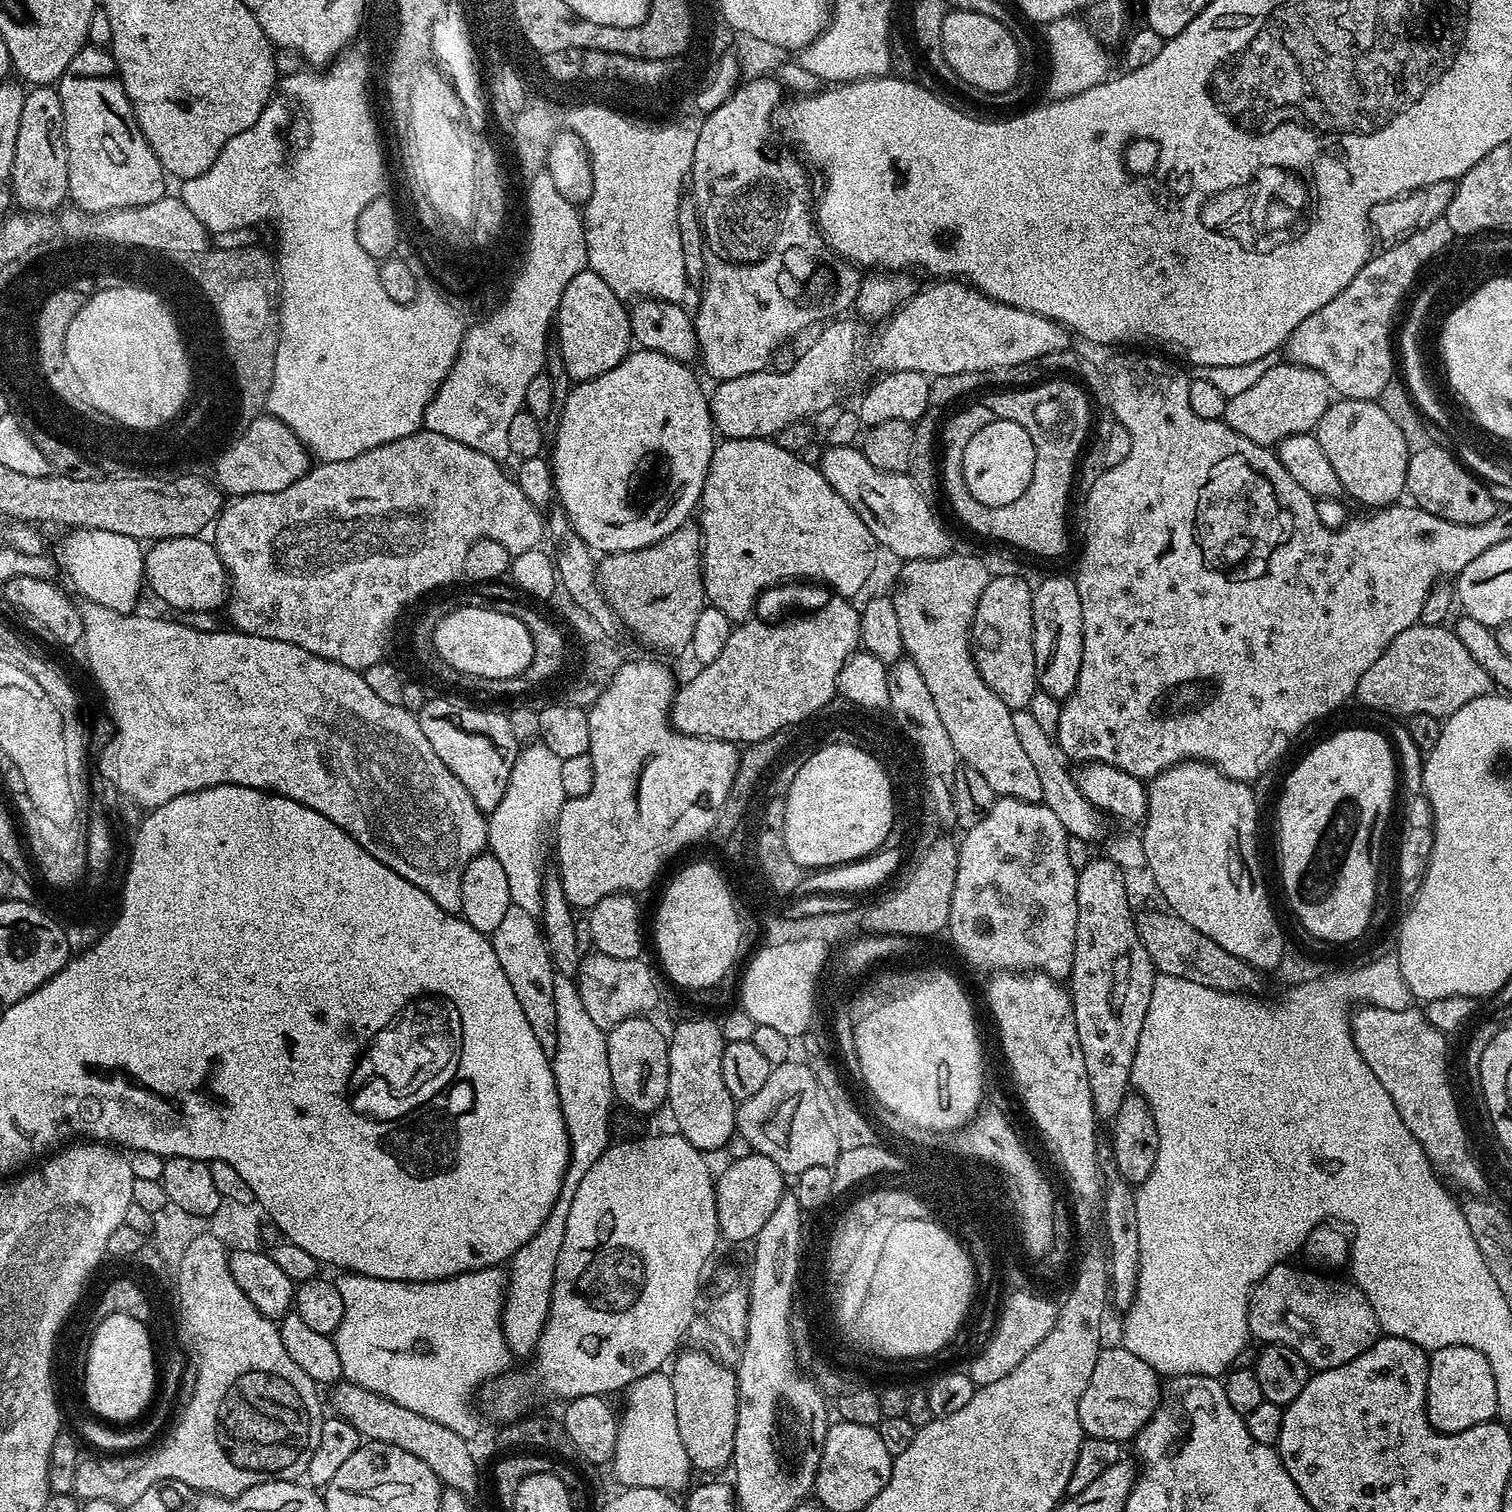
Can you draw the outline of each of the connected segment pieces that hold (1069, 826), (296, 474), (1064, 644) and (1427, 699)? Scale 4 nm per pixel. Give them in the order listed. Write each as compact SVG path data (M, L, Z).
M1028 708L1015 709L1012 714L1012 721L1022 750L1029 755L1030 762L1033 763L1038 778L1041 779L1042 802L1054 811L1069 835L1082 837L1089 842L1093 841L1093 837L1098 832L1098 815L1100 814L1095 805L1089 803L1083 795L1075 790L1075 779L1071 771L1068 772L1067 770L1070 767L1068 756L1061 750L1055 739L1042 730Z
M260 420L248 433L246 440L232 448L228 456L221 460L220 477L215 483L229 497L239 498L250 492L277 492L286 490L310 471L310 454L302 453L300 445L293 440L292 433L277 424L276 420Z
M1071 575L1052 576L1049 580L1044 580L1039 585L1035 585L1032 594L1032 641L1034 642L1034 666L1036 667L1036 682L1038 688L1048 695L1052 695L1056 701L1063 702L1074 690L1078 682L1078 666L1082 666L1082 650L1084 649L1084 639L1082 638L1082 598L1078 598L1078 586Z
M1417 622L1402 630L1402 634L1398 634L1398 638L1394 638L1390 646L1386 646L1378 662L1374 662L1374 666L1370 666L1366 674L1362 674L1354 696L1376 712L1389 712L1388 716L1392 718L1407 718L1414 714L1430 714L1437 718L1447 718L1462 706L1466 706L1466 702L1479 696L1489 695L1493 688L1491 677L1474 660L1473 655L1466 650L1451 627Z

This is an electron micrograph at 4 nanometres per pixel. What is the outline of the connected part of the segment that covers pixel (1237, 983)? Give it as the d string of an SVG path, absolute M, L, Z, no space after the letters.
M1141 911L1135 921L1136 932L1140 935L1146 954L1150 954L1152 966L1157 973L1186 978L1190 982L1198 982L1202 986L1210 986L1223 992L1259 993L1260 980L1256 977L1259 975L1252 965L1230 954L1230 950L1222 950L1222 946L1218 946L1214 938L1206 938L1202 930L1194 930L1194 926L1182 922L1182 918L1175 914L1152 911Z

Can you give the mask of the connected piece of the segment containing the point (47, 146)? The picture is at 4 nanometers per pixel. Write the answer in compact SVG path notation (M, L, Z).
M52 86L27 89L18 122L18 140L14 146L12 194L25 213L34 207L55 209L60 196L68 192L68 151L64 141L64 119L60 93Z

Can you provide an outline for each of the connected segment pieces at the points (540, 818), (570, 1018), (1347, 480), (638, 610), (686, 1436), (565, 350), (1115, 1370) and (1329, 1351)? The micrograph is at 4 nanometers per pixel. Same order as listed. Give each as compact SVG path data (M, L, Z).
M534 742L517 753L506 794L488 818L488 845L506 873L515 907L537 917L541 912L541 886L544 870L540 856L540 838L547 822L560 815L568 798L562 787L561 762L544 744Z
M571 976L554 978L554 1018L556 1019L556 1050L551 1053L552 1073L556 1083L558 1102L562 1106L562 1118L566 1122L566 1134L570 1154L566 1174L562 1178L562 1190L558 1190L558 1198L530 1242L526 1242L516 1252L514 1265L516 1269L510 1272L506 1280L506 1291L502 1296L502 1311L500 1313L500 1325L504 1327L504 1337L513 1353L528 1352L540 1343L540 1335L544 1329L544 1323L548 1321L550 1310L550 1298L552 1287L556 1281L556 1267L558 1266L558 1250L562 1248L562 1237L566 1234L566 1218L570 1218L570 1205L574 1202L574 1193L578 1191L578 1185L582 1183L582 1177L590 1171L590 1166L602 1158L602 1154L608 1149L610 1137L608 1137L608 1123L612 1120L612 1104L614 1105L614 1093L612 1079L610 1078L610 1058L608 1057L608 1033L590 1018L582 998L578 994L575 981Z
M1337 399L1322 414L1314 434L1349 497L1352 495L1354 499L1378 509L1397 503L1405 495L1410 453L1402 431L1379 402Z
M689 522L678 526L678 530L674 530L670 535L661 538L657 544L652 544L649 548L642 550L630 550L629 552L609 552L599 561L598 579L600 581L600 591L604 593L604 598L608 605L611 606L615 619L620 620L645 644L648 648L657 648L660 652L680 652L689 647L694 634L694 626L698 623L698 614L702 614L702 610L706 606L706 597L704 595L704 538L695 523Z
M681 1351L671 1361L670 1377L674 1390L674 1413L678 1422L679 1437L682 1438L686 1454L689 1455L691 1467L697 1473L698 1471L716 1472L719 1468L729 1467L732 1464L738 1418L736 1373L711 1352L696 1351L700 1352Z
M582 270L574 278L570 278L570 282L562 294L560 309L556 311L554 332L560 335L558 353L572 382L598 378L602 374L606 374L606 370L614 370L614 366L618 366L628 357L634 344L632 321L629 309L626 304L624 308L624 304L620 300L623 299L597 272Z
M1123 1346L1116 1348L1101 1347L1098 1362L1094 1362L1094 1374L1090 1374L1090 1382L1086 1382L1086 1390L1082 1390L1082 1398L1078 1402L1078 1422L1082 1426L1085 1437L1110 1438L1121 1442L1135 1441L1146 1426L1146 1422L1156 1412L1162 1395L1161 1377L1138 1354L1130 1354Z
M1288 1262L1276 1264L1256 1283L1248 1303L1249 1333L1255 1339L1257 1336L1264 1344L1290 1346L1290 1350L1298 1353L1312 1370L1342 1366L1358 1358L1358 1354L1366 1351L1381 1335L1378 1322L1374 1318L1374 1310L1370 1310L1370 1302L1366 1302L1366 1294L1362 1294L1362 1290L1347 1279L1331 1280L1328 1277L1331 1275L1321 1274L1316 1270L1303 1272L1300 1268L1291 1268L1292 1266Z

